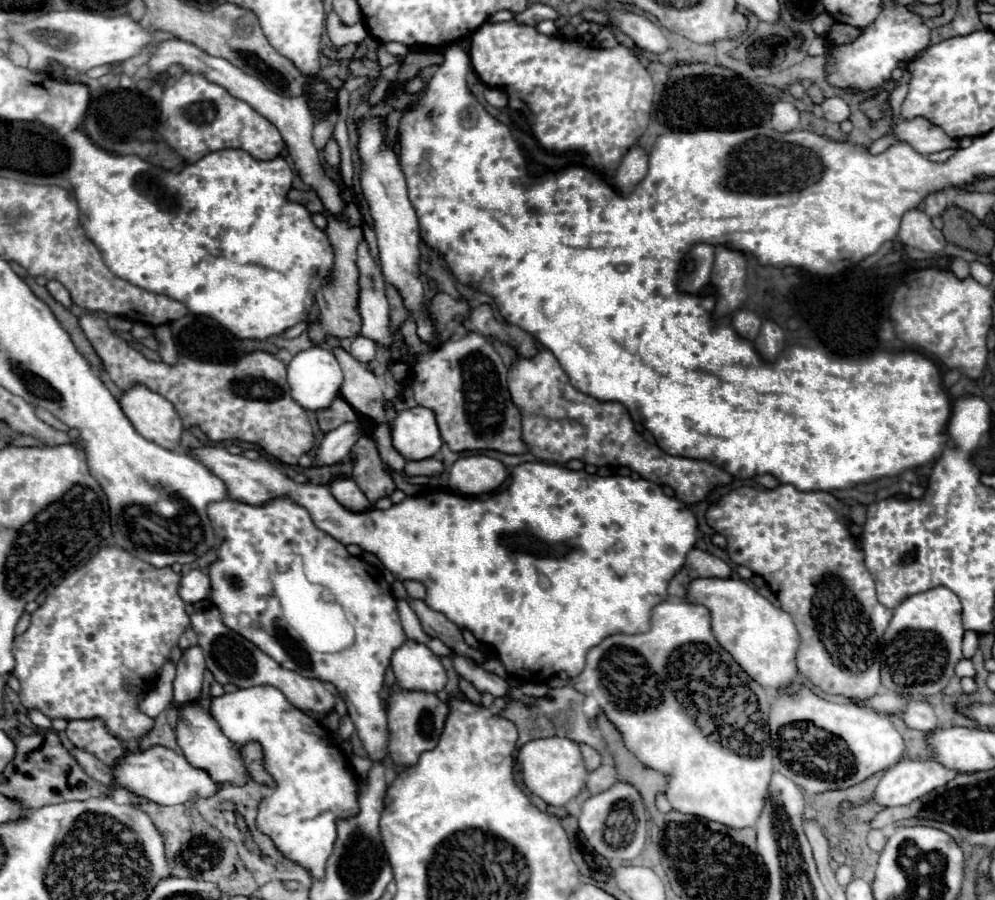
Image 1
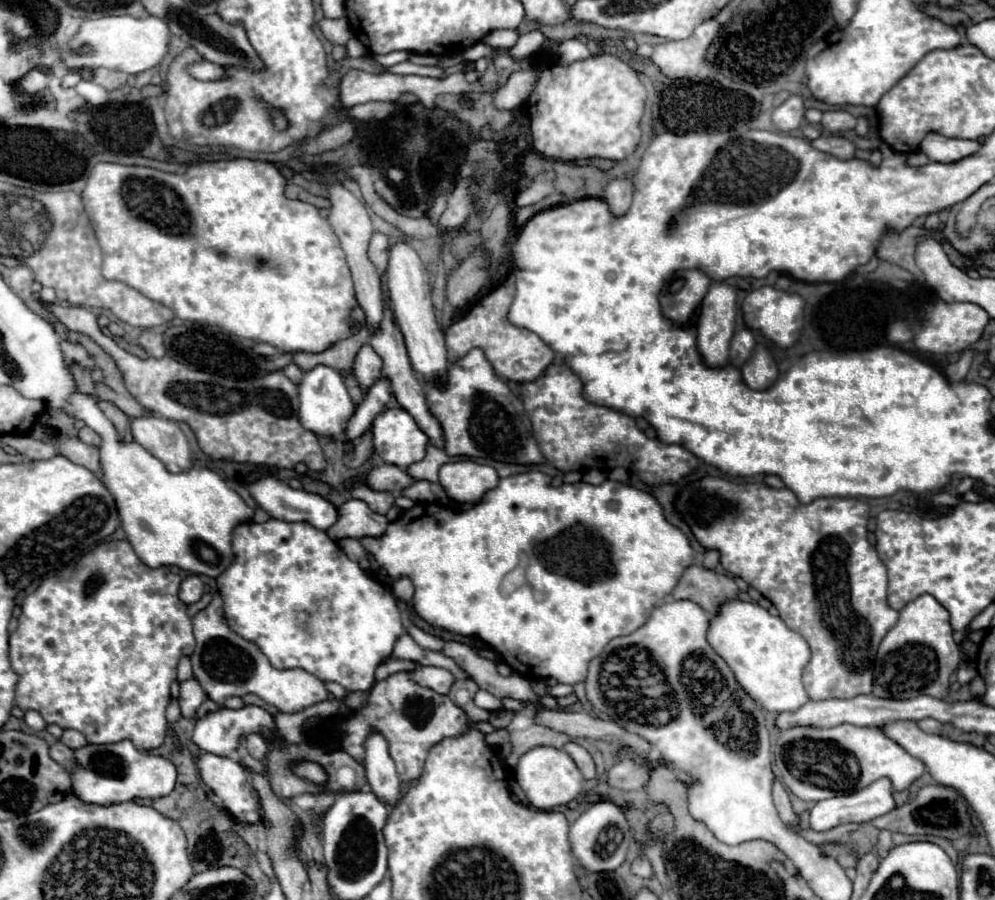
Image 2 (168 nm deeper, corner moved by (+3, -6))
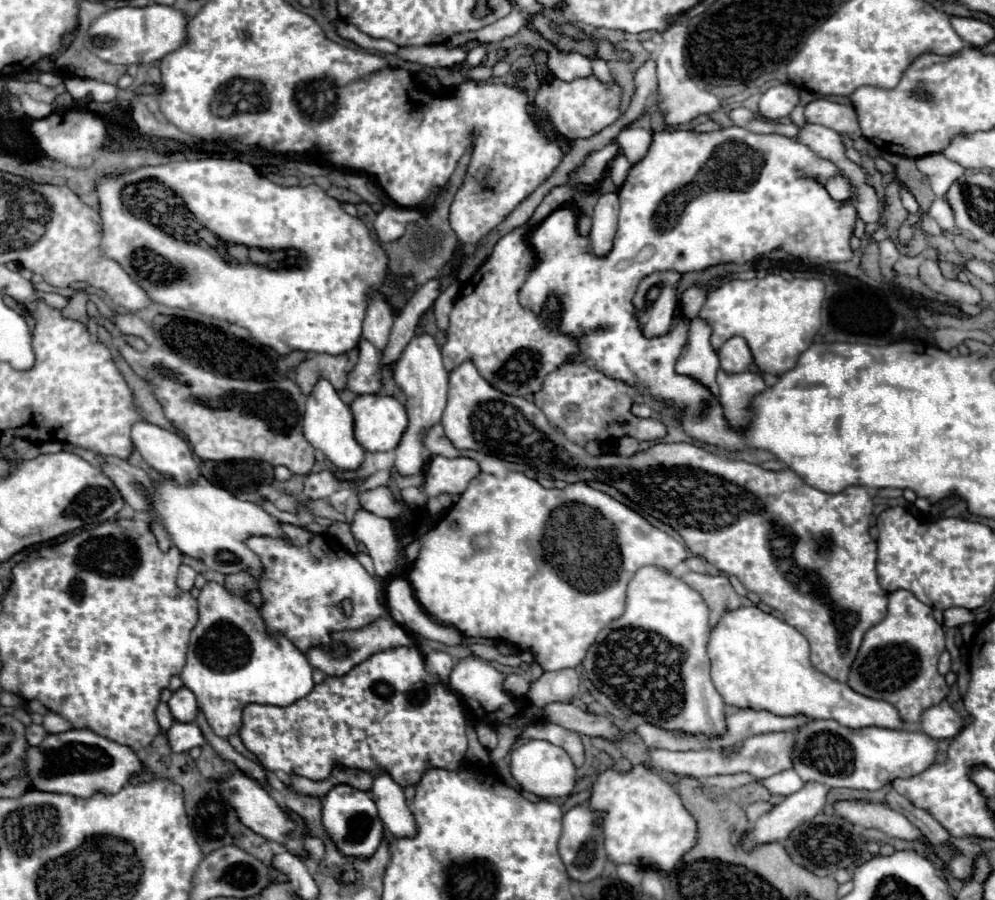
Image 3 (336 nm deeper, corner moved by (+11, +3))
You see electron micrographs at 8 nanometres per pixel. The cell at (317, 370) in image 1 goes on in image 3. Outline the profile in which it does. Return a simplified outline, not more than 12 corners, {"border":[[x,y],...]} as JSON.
{"border":[[319,380],[307,396],[303,434],[341,472],[365,450],[337,390]]}

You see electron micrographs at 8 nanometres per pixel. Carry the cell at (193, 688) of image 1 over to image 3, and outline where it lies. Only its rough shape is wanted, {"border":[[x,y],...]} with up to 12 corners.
{"border":[[179,688],[169,704],[177,722],[195,722],[197,702],[191,690]]}

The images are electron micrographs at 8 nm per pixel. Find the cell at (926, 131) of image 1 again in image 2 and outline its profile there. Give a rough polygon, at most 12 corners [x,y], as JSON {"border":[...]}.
{"border":[[927,133],[919,151],[931,161],[953,163],[977,151],[977,141]]}

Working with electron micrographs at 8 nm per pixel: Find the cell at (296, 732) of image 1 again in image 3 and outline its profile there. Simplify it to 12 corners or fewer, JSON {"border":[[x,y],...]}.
{"border":[[173,722],[167,730],[169,748],[187,752],[205,744],[195,722]]}

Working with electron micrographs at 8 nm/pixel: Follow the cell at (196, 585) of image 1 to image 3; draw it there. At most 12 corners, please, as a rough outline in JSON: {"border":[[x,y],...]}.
{"border":[[181,566],[177,584],[191,590],[197,572],[191,566]]}

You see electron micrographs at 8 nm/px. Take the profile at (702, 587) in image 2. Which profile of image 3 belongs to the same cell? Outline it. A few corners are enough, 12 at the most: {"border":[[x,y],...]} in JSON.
{"border":[[681,576],[709,604],[711,626],[741,606],[727,576]]}

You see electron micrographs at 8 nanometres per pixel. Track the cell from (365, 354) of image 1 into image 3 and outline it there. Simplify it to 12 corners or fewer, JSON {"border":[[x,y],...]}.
{"border":[[359,342],[359,360],[347,388],[355,394],[375,394],[383,388],[379,352]]}

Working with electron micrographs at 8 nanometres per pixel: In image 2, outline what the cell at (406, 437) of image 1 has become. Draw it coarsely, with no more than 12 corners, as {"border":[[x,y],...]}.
{"border":[[405,409],[373,421],[373,447],[407,469],[425,457],[429,437]]}

